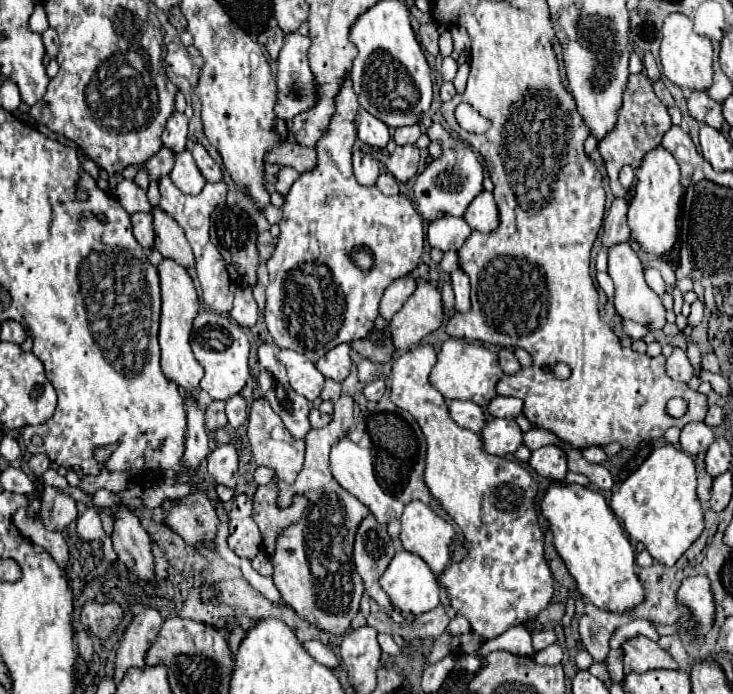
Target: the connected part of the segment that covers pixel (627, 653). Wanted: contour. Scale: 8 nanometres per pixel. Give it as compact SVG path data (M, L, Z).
M641 635L623 641L621 651L625 669L635 673L645 673L651 669L679 669L679 665L665 649L661 649L655 641Z

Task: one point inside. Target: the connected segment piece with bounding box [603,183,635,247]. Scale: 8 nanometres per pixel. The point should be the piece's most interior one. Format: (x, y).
(616, 229)

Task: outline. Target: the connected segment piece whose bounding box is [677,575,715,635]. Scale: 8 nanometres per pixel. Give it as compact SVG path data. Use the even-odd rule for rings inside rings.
M705 575L685 579L679 587L677 599L679 599L679 603L687 605L693 611L693 615L697 617L697 621L699 621L697 633L699 635L707 633L709 625L713 623L713 611L715 611L713 595L709 589L709 579Z

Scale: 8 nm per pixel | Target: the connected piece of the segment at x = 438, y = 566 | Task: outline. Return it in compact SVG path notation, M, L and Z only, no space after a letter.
M411 501L405 505L405 511L401 515L401 543L407 551L419 555L435 575L443 573L451 559L451 541L455 539L455 527L437 515L429 505L421 501Z

